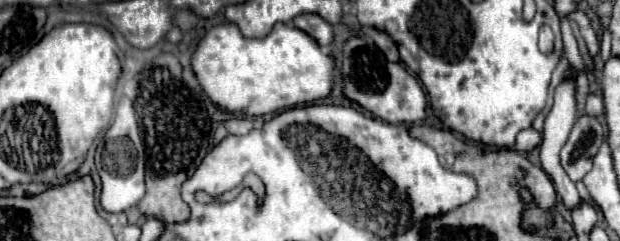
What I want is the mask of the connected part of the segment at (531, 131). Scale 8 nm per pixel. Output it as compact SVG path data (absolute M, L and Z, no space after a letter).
M527 128L527 130L521 130L517 134L515 150L517 152L527 152L527 150L533 150L535 146L539 146L539 144L541 144L541 134L535 128Z

